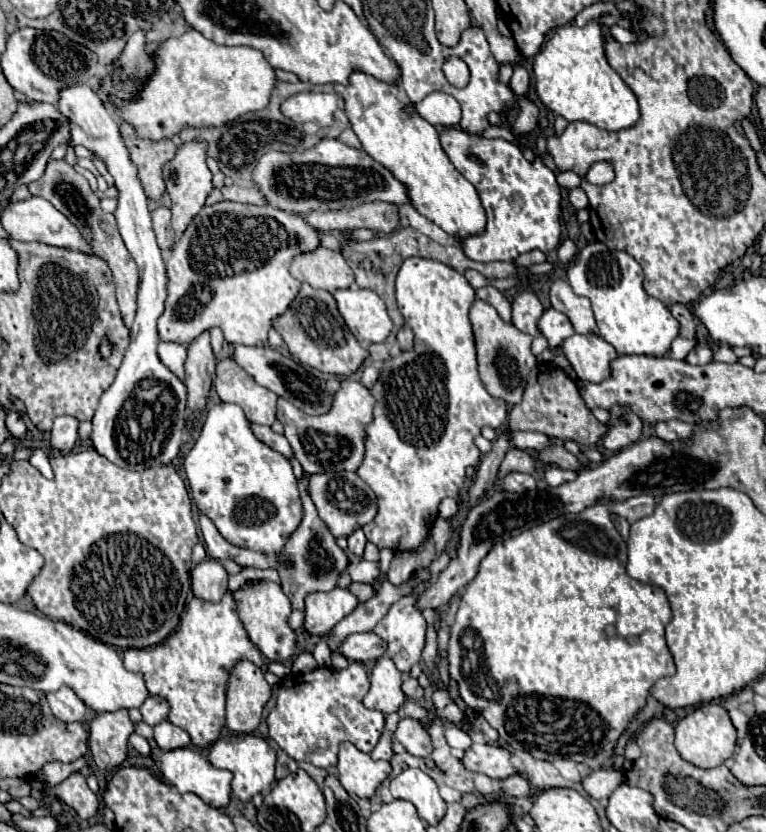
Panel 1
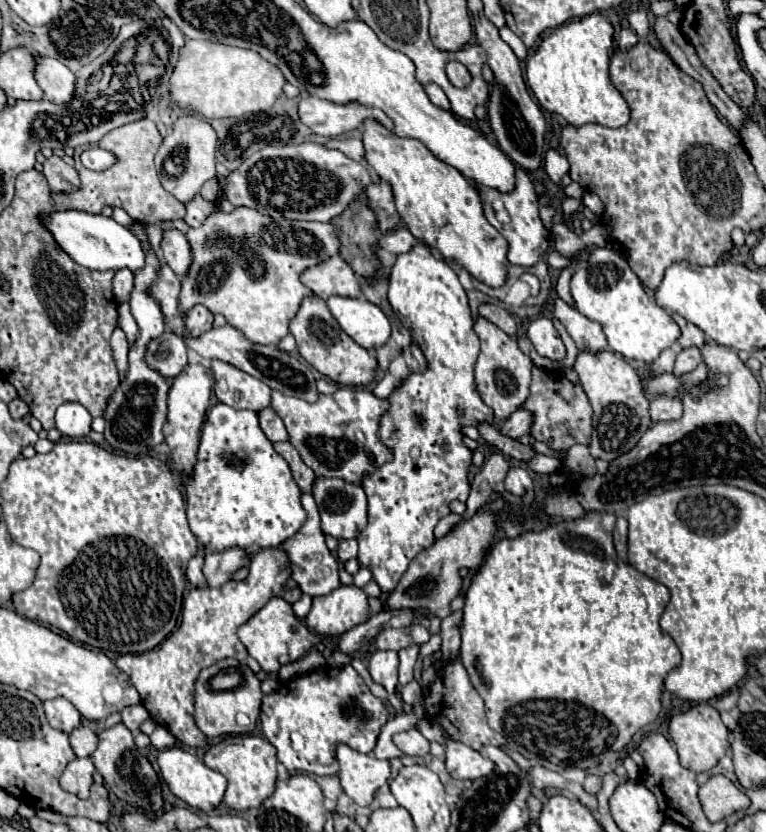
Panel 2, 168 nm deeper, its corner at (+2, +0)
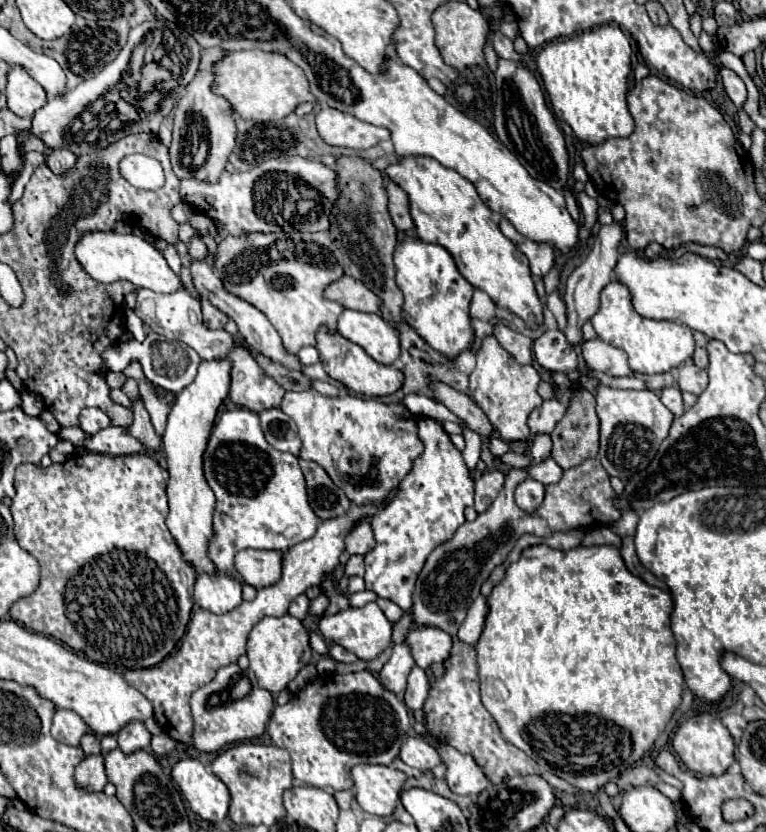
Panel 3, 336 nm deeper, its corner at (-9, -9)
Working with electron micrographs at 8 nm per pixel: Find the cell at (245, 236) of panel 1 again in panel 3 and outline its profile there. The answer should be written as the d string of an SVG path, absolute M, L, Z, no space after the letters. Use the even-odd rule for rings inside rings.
M328 231L296 233L296 247L290 233L250 233L226 235L216 247L214 269L220 275L226 291L246 299L258 307L278 331L282 345L290 355L302 347L314 345L314 335L320 325L336 331L340 305L324 301L322 291L332 281L344 275L342 253L330 241ZM276 245L276 249L272 249Z

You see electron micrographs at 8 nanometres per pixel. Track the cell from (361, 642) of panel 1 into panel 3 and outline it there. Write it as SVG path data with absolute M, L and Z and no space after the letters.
M416 627L406 635L404 643L410 647L416 665L422 669L432 663L442 663L452 647L450 635L438 627Z

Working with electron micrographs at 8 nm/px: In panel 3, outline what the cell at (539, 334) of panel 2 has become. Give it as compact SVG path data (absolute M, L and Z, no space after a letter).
M558 329L544 331L534 341L534 355L536 355L536 361L548 371L574 373L578 371L578 365L580 365L576 349L570 343L566 343L566 335Z

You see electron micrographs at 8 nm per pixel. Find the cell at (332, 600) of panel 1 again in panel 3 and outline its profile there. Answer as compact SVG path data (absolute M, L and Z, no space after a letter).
M366 603L364 607L348 607L338 615L324 615L320 617L320 623L318 623L318 633L328 643L338 643L348 651L356 653L364 661L374 659L390 643L390 631L392 631L392 625L376 603Z

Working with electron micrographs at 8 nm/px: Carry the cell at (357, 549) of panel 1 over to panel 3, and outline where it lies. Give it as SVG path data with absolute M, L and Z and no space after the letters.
M352 555L350 561L346 563L346 575L352 577L352 575L364 575L364 557L362 555Z

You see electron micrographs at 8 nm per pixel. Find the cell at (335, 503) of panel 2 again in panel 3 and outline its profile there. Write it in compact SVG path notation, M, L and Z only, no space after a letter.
M360 519L358 523L354 523L354 527L346 535L346 551L350 555L354 553L366 555L374 545L376 545L376 539L370 523L366 519Z

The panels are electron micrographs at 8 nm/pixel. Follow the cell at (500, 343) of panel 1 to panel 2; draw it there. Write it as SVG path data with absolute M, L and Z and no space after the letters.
M481 316L475 322L475 334L481 340L481 350L475 362L475 388L481 400L493 410L495 418L507 420L529 398L529 382L533 368L531 358L519 350L515 338L507 338L503 330L499 330L495 324L487 322Z

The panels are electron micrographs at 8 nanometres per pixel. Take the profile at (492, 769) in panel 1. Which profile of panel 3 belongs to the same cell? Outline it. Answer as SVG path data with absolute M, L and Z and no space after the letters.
M440 743L436 749L442 761L448 765L446 781L454 793L474 795L488 787L490 781L486 779L486 773L482 771L482 767L476 763L472 755L464 755L446 743Z

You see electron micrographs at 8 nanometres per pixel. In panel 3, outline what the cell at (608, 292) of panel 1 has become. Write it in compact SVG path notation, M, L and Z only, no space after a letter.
M610 281L602 289L600 309L590 321L600 339L626 351L628 365L634 373L642 373L642 375L666 373L672 367L680 367L694 353L694 337L690 327L674 321L656 321L638 315L630 299L630 289L618 281Z

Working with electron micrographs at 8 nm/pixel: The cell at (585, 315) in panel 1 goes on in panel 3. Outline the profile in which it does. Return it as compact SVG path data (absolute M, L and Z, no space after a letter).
M594 337L590 341L582 341L580 349L582 349L582 357L590 369L602 371L612 377L630 375L626 353L620 347L614 347L606 341L602 341L600 337Z

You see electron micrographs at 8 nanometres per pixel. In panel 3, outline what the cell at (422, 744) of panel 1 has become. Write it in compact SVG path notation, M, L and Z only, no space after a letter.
M412 735L406 739L406 743L400 749L400 759L410 765L416 767L418 771L430 771L434 769L442 759L436 753L436 749L432 745L428 745L426 741L422 741L420 737Z

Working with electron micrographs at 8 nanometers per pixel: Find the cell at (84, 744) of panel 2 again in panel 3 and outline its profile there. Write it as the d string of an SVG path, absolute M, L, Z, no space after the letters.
M86 733L86 735L82 737L80 749L82 749L86 755L98 755L98 753L102 753L100 739L98 739L94 733Z

